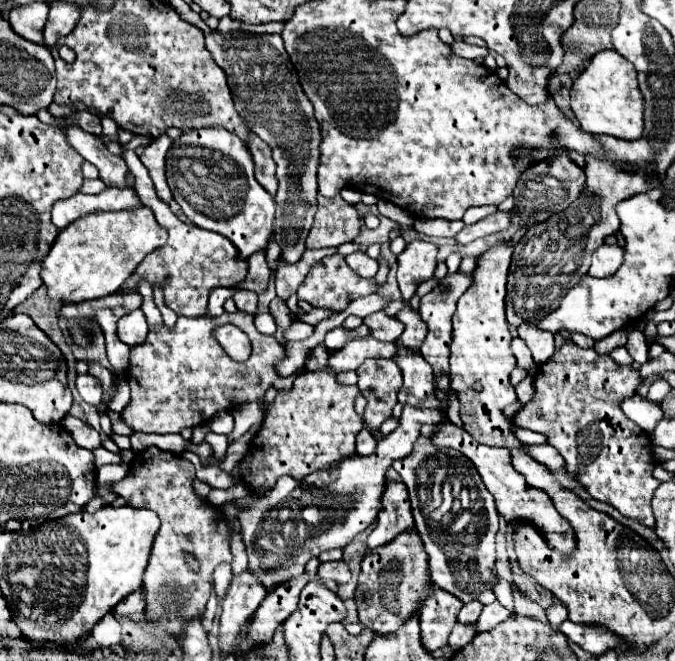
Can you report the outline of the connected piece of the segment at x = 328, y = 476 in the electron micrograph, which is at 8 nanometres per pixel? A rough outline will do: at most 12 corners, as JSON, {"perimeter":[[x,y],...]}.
{"perimeter":[[403,407],[373,455],[283,475],[239,509],[267,591],[377,519],[391,461],[433,409]]}

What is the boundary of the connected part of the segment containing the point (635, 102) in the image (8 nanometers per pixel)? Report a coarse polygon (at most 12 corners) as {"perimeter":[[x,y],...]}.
{"perimeter":[[613,49],[573,81],[587,133],[643,136],[637,71]]}

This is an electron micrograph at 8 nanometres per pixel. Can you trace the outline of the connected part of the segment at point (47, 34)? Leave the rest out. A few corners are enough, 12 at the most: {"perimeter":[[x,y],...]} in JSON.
{"perimeter":[[67,1],[49,9],[43,39],[53,47],[79,21]]}

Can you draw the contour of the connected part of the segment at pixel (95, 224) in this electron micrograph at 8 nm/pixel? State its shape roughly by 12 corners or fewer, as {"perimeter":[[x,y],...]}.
{"perimeter":[[147,207],[97,211],[59,231],[47,297],[111,295],[167,243]]}

